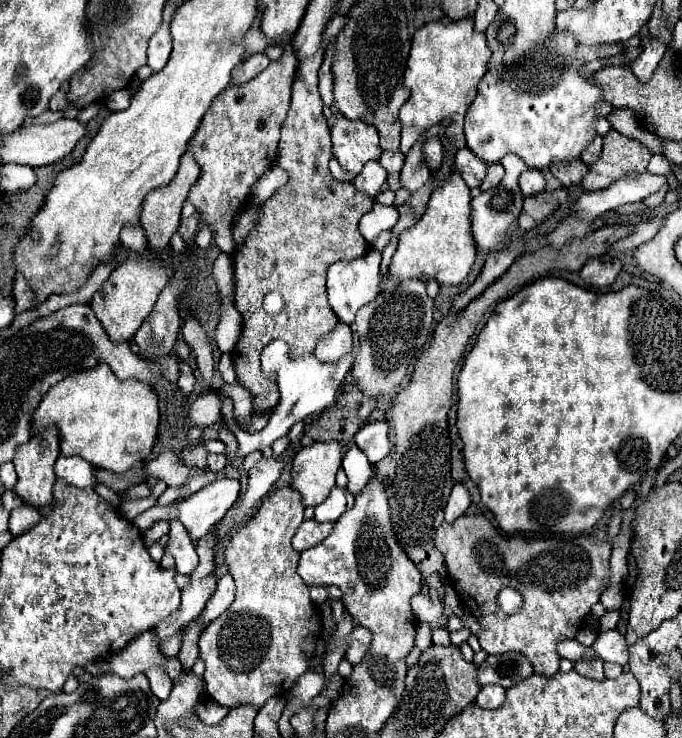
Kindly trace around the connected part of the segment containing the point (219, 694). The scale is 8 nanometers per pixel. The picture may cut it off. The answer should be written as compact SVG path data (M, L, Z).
M290 488L276 490L262 500L258 514L236 530L226 546L228 572L236 580L236 598L220 618L212 620L212 624L202 630L198 642L200 658L206 664L206 690L226 708L236 704L254 704L260 708L268 698L288 692L296 678L308 670L310 660L316 654L316 645L321 640L320 618L316 616L318 608L310 600L308 586L296 574L298 552L290 544L302 520L304 504L300 502L300 494Z

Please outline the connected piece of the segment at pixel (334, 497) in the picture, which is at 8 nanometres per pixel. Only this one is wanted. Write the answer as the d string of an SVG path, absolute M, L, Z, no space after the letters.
M334 486L330 496L314 508L314 520L316 522L336 522L340 514L344 514L352 506L354 506L354 496L348 492L348 488Z

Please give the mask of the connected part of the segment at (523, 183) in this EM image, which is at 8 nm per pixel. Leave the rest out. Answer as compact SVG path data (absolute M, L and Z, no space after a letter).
M530 168L530 170L526 170L524 174L520 174L518 184L520 184L520 190L522 190L524 196L532 196L532 194L542 192L546 182L544 182L544 176L540 174L540 170Z

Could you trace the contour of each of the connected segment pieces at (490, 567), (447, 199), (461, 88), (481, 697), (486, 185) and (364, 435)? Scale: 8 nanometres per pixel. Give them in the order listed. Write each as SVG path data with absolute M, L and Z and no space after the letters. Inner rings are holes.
M464 514L456 518L456 522L442 522L436 528L434 546L444 554L448 580L454 582L462 604L468 606L474 618L482 624L482 632L478 634L480 646L488 654L504 654L510 650L522 652L530 658L534 674L540 676L558 672L558 640L574 638L584 616L608 586L610 544L606 530L556 534L548 540L534 540L502 536L488 518ZM502 586L512 586L524 596L524 606L512 616L504 614L496 602Z
M454 170L438 188L426 206L424 216L416 226L400 234L396 254L390 262L390 276L398 282L418 278L422 282L436 280L438 284L458 286L470 272L476 258L476 246L470 232L470 188Z
M472 18L450 24L428 22L416 30L404 72L404 86L410 90L410 98L400 108L402 126L414 126L424 132L452 114L466 114L476 96L476 86L488 70L488 60L486 36L474 30Z
M482 686L482 690L476 696L476 704L480 708L498 708L504 702L504 688L500 686Z
M492 164L492 166L488 166L486 178L484 178L480 190L490 190L492 186L498 186L502 178L504 178L504 166L502 166L502 164Z
M376 420L362 426L354 436L358 448L368 456L370 464L378 464L384 456L390 454L390 438L388 438L388 422Z

